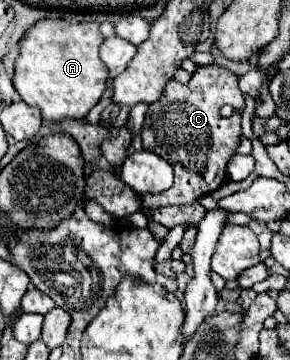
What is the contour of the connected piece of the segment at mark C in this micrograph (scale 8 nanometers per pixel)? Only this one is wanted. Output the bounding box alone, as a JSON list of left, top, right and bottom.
[140,65,244,207]

